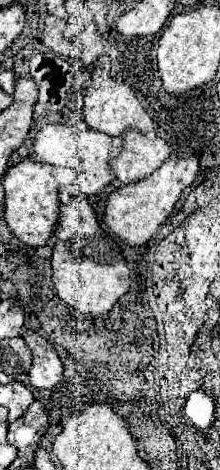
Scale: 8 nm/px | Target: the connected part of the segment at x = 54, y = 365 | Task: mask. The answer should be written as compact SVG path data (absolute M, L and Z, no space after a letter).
M26 331L22 339L32 351L32 367L28 371L30 385L38 389L54 387L62 379L62 361L56 355L56 349L36 331Z

